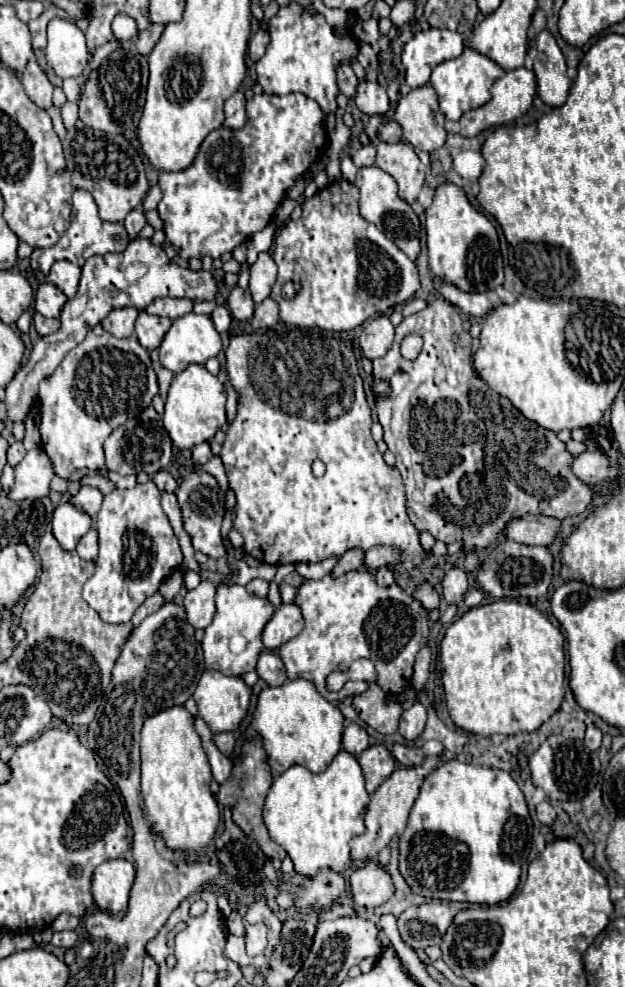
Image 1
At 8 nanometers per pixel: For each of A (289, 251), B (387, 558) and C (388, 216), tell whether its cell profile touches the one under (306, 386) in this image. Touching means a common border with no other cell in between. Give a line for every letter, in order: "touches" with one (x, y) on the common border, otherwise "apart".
A: touches (307, 328)
B: touches (389, 547)
C: apart

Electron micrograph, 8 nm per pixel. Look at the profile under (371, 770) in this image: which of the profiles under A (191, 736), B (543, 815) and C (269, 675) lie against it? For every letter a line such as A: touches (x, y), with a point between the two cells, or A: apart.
A: apart
B: apart
C: apart

